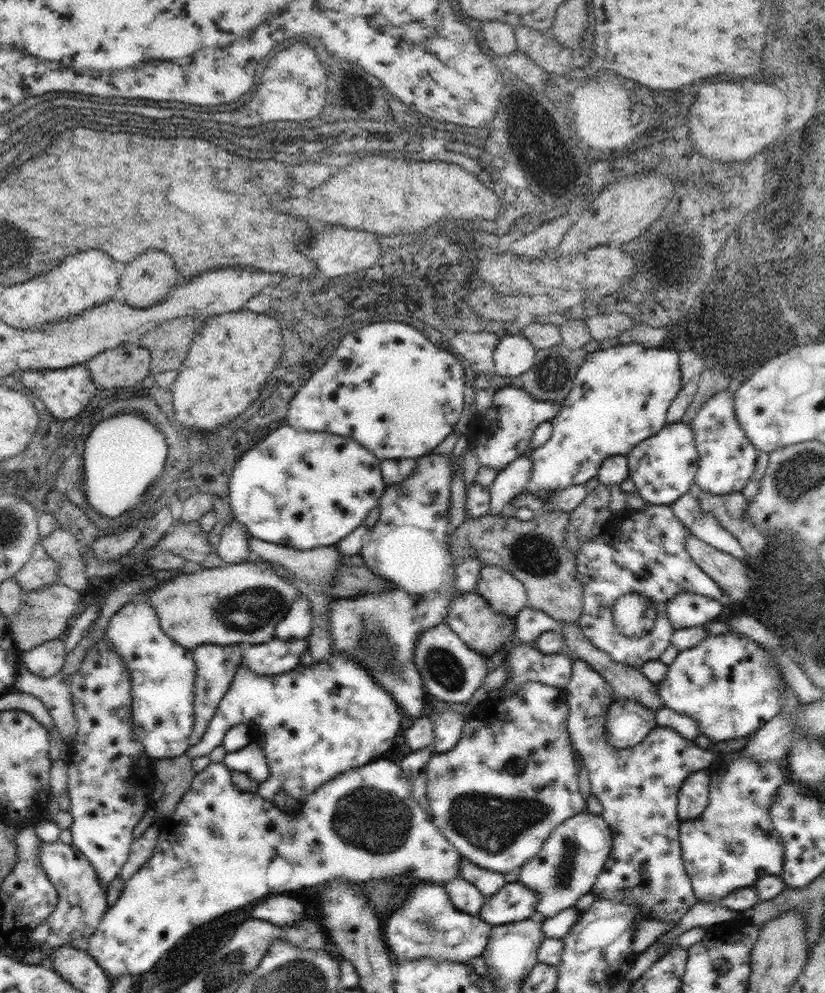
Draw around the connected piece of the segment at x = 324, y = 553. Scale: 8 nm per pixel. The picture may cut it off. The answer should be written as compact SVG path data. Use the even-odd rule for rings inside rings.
M251 536L251 554L259 554L263 560L271 560L277 562L281 566L285 566L287 570L291 570L295 576L299 576L303 582L307 580L307 598L311 600L311 616L313 616L313 630L311 630L311 642L309 642L309 654L313 658L313 664L323 664L331 658L333 648L331 648L331 640L329 640L329 624L325 620L327 616L327 608L333 602L333 596L329 594L329 586L331 586L331 578L337 570L337 566L341 564L341 560L345 558L343 554L339 554L339 550L335 546L331 548L313 548L307 552L297 552L295 548L283 548L277 544L269 544L265 540L259 540L255 536Z

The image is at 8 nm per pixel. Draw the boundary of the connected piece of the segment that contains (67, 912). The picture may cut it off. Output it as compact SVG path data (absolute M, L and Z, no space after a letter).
M63 842L43 844L39 862L45 868L43 872L47 874L59 896L55 912L51 912L51 916L45 920L51 926L51 934L67 940L71 946L79 938L87 940L103 920L103 914L107 912L107 892L101 886L101 880L97 878L93 866L75 846Z

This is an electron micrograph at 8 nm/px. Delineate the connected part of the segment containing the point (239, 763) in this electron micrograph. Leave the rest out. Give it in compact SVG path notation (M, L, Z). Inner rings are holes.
M251 742L245 748L235 750L235 752L227 752L221 764L231 772L247 774L249 780L255 780L257 784L267 782L267 778L269 778L269 766L267 766L265 756L263 756L261 748L257 746L257 742Z

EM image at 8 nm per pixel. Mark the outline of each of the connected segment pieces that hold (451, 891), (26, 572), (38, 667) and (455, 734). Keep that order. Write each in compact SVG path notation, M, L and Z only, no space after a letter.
M455 876L455 878L445 880L445 882L439 882L439 884L443 886L449 902L451 902L457 910L461 910L461 912L465 912L465 914L471 914L471 916L477 916L477 914L479 914L485 896L483 896L471 882Z
M41 540L31 550L31 556L25 562L25 566L21 566L13 578L19 582L21 590L41 588L45 584L55 584L59 580L57 562L53 562L51 556L47 556Z
M55 638L49 642L43 642L27 652L19 654L19 662L27 666L29 672L33 672L35 676L41 678L49 678L55 676L55 672L59 672L63 668L65 662L65 644L63 638Z
M447 710L437 712L433 716L433 746L431 752L433 754L445 754L451 748L455 748L455 744L459 742L461 734L463 734L463 722L457 714L451 714Z

